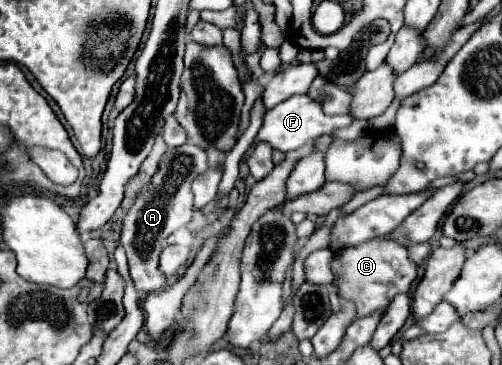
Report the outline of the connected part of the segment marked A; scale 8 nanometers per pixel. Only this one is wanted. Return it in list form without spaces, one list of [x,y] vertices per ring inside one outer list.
[[[183,144],[179,148],[167,150],[167,154],[163,156],[163,162],[159,164],[159,172],[153,176],[147,190],[139,194],[139,198],[127,212],[123,220],[121,246],[127,252],[129,272],[139,292],[151,294],[167,286],[167,278],[159,270],[161,246],[165,246],[165,238],[171,234],[175,220],[183,220],[185,224],[191,218],[191,212],[193,212],[191,182],[203,170],[207,170],[207,156],[203,148],[195,144]]]

